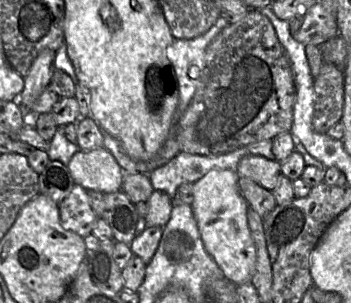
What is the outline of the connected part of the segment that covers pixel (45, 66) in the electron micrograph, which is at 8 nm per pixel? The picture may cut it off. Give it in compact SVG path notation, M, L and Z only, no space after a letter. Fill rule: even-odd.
M42 50L36 57L24 82L24 88L16 102L25 111L30 111L44 89L50 85L56 51Z

